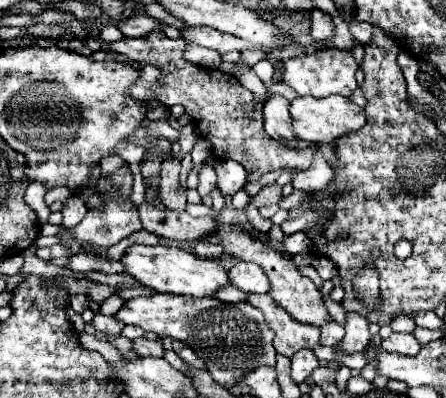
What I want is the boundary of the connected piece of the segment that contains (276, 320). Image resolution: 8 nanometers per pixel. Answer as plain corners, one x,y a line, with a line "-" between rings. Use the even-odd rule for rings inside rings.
250,295
246,299
250,305
256,305
264,313
266,323
274,331
274,349
286,357
292,357
296,351
304,347
320,345
320,329
314,325
298,323
292,319
270,295

